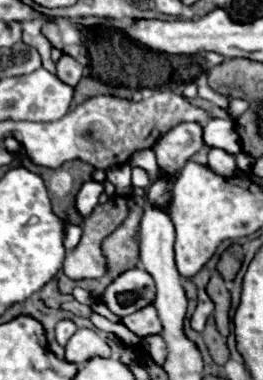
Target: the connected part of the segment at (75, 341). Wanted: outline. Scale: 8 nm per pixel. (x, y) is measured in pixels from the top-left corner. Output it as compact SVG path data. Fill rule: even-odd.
M89 328L77 330L65 346L65 360L73 364L81 364L93 356L109 358L111 346L95 330L89 330Z

